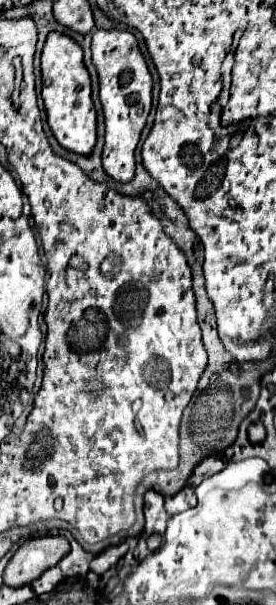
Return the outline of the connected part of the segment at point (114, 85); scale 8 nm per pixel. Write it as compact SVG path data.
M94 31L92 33L92 63L98 71L100 103L106 125L106 143L102 167L108 177L118 183L128 183L134 177L134 151L140 141L146 117L152 105L152 77L140 53L138 41L128 31Z

